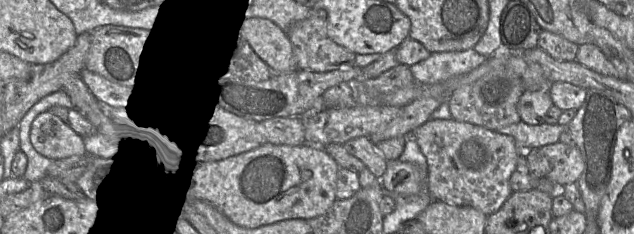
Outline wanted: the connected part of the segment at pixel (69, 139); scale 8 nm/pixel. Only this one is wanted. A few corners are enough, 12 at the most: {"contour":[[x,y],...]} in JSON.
{"contour":[[50,111],[30,141],[52,160],[86,154],[83,137]]}

